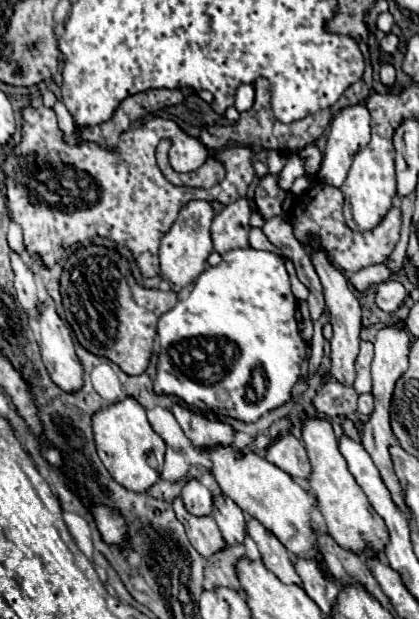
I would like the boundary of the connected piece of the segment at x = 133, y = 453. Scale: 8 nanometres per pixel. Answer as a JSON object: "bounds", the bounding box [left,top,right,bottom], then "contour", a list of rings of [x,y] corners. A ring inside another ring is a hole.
{"bounds":[92,398,166,492],"contour":[[[126,398],[96,412],[92,416],[92,426],[98,456],[118,484],[132,492],[146,492],[160,480],[166,444],[152,430],[152,426],[146,420],[146,410],[134,398]]]}

